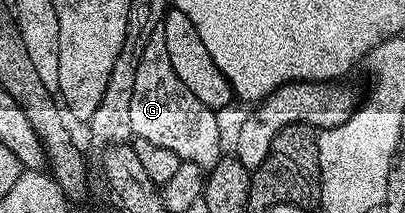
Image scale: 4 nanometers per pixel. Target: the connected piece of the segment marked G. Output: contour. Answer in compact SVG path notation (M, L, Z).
M163 26L154 29L142 59L138 63L138 72L134 75L133 96L130 99L130 127L133 134L142 139L150 139L159 147L169 148L181 161L198 163L205 171L213 169L222 156L220 150L220 121L217 110L206 107L174 71L170 63L170 51L166 51L166 39Z

